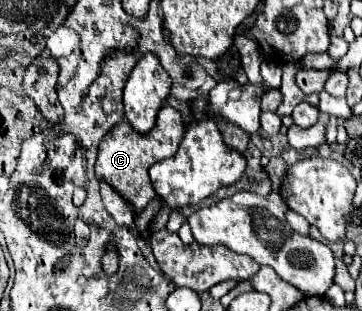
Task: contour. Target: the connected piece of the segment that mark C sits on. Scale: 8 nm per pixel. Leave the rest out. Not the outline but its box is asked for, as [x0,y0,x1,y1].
[97,106,185,212]

